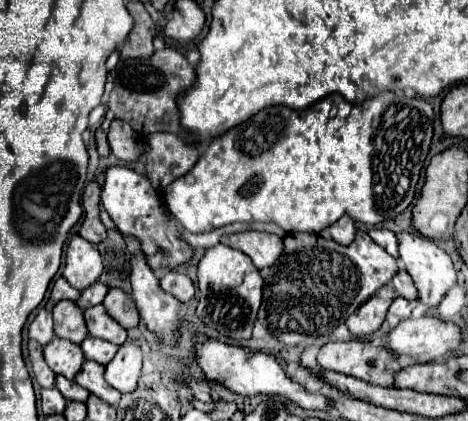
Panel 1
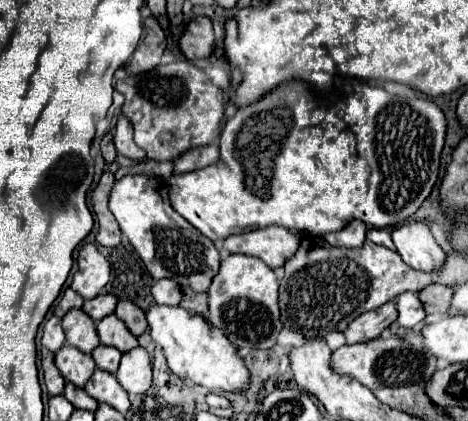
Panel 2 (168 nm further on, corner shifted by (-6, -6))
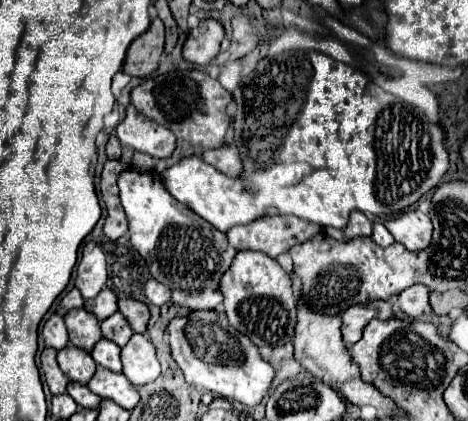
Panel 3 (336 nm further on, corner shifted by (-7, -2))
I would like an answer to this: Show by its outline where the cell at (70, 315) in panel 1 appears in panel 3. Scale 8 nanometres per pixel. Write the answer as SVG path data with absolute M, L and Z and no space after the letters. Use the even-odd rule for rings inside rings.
M83 308L67 312L65 326L69 330L69 342L77 348L87 350L87 352L91 352L93 346L103 338L101 328L99 328L99 320Z

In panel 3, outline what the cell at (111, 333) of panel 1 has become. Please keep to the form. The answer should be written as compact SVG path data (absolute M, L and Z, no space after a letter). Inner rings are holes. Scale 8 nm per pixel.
M115 312L115 314L109 316L107 320L103 320L103 322L101 322L101 330L103 330L103 336L105 336L107 340L115 342L115 344L121 346L121 348L123 348L123 346L129 342L129 338L133 336L131 326L127 324L127 320L125 320L119 312Z

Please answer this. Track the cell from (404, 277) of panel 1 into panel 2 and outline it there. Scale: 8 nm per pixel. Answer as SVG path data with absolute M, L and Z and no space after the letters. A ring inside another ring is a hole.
M430 284L422 288L422 292L418 292L418 298L422 300L426 314L444 314L450 308L452 288L442 284Z

